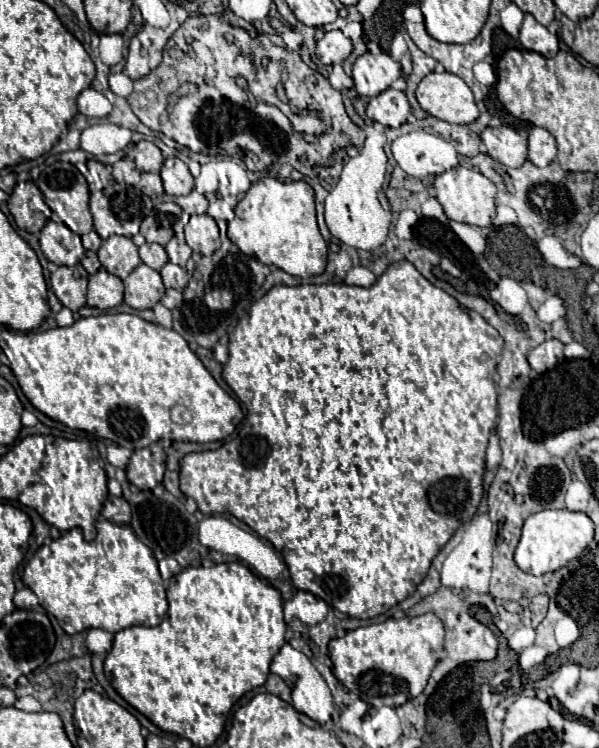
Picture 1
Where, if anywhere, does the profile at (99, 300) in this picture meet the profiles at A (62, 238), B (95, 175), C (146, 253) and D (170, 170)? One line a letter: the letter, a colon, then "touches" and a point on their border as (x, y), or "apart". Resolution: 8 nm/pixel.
A: apart
B: apart
C: apart
D: apart

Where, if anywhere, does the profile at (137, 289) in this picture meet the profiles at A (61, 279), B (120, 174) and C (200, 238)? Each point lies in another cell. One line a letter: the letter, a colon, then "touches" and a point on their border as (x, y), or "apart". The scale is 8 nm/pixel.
A: apart
B: apart
C: apart

